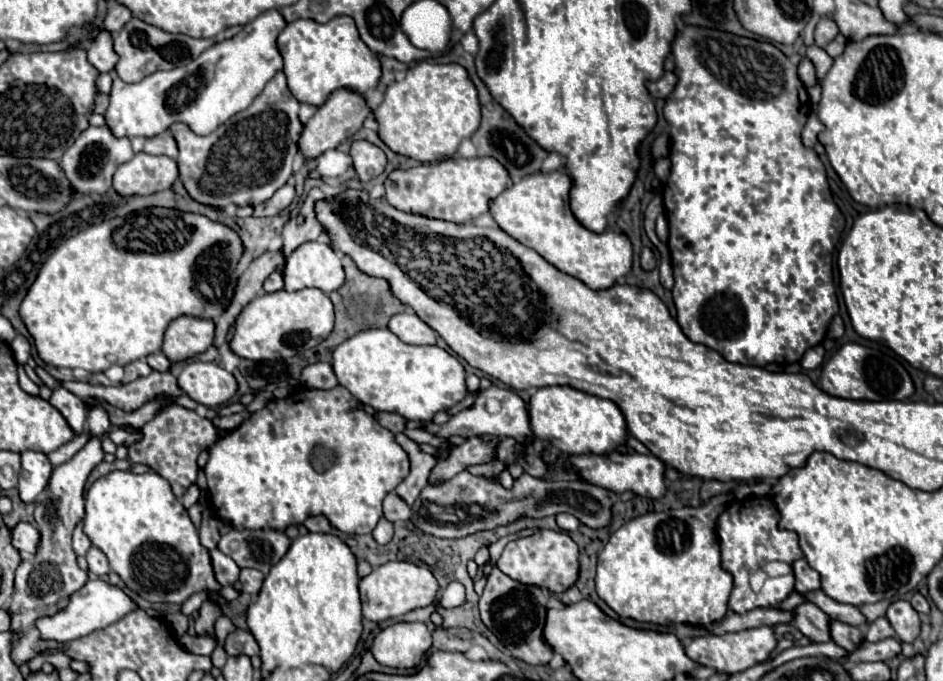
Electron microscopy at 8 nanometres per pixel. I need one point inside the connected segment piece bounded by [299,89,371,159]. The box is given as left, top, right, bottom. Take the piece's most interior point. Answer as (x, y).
(342, 114)

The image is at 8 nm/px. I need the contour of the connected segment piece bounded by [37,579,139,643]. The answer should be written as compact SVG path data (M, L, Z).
M95 579L95 581L87 581L87 585L71 597L65 611L61 611L53 617L43 617L41 621L37 621L37 627L41 631L41 639L55 639L55 641L63 643L63 641L73 641L73 639L85 637L97 629L105 629L107 625L121 621L127 613L131 613L135 609L139 609L137 603L121 587L111 585L103 579Z

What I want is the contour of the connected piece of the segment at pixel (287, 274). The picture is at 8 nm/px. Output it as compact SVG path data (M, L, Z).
M321 235L317 240L307 241L287 257L283 269L285 291L315 287L331 293L343 285L341 255L331 249L331 241L326 243L325 238Z

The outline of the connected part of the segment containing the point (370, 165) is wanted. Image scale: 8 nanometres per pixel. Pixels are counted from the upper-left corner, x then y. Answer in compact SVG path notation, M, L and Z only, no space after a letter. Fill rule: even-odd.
M353 141L351 145L351 157L353 157L353 167L357 171L357 177L361 181L371 181L377 175L383 173L387 165L385 153L371 145L369 141Z

